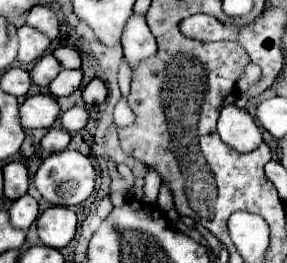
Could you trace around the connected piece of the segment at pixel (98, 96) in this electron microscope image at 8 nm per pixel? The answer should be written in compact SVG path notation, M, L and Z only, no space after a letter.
M92 79L84 91L82 91L82 99L86 105L100 105L106 99L106 85L102 79Z

